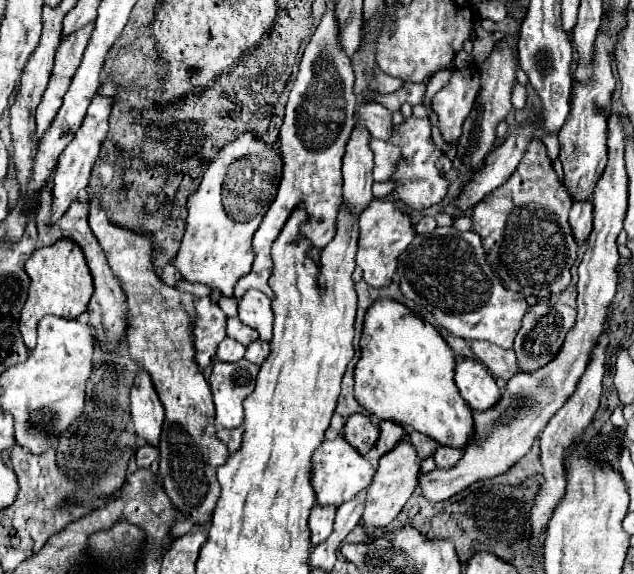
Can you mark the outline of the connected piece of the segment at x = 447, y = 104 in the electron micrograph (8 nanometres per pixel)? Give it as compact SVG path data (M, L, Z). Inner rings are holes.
M478 68L454 70L450 82L434 94L432 110L440 118L440 132L446 142L456 142L466 116L470 114L476 94L480 90L480 76Z

